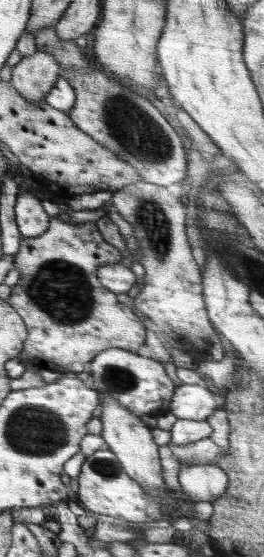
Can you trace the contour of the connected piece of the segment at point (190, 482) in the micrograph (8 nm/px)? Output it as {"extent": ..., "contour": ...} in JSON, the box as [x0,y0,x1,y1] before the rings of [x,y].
{"extent":[179,464,227,502],"contour":[[[218,464],[192,465],[179,473],[181,490],[192,500],[213,502],[226,492],[227,475]]]}

